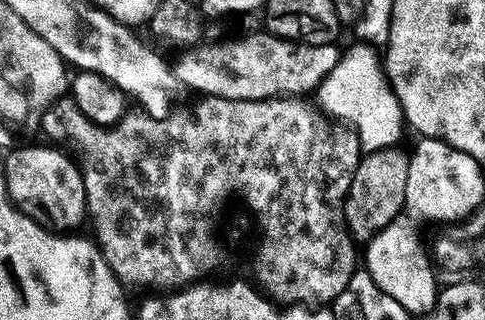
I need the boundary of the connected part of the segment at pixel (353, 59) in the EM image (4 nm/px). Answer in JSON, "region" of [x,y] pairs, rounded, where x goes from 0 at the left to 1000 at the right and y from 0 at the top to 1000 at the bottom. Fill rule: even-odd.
{"region":[[[746,128],[726,138],[718,159],[709,156],[701,169],[695,203],[658,263],[656,331],[685,375],[722,391],[740,425],[740,453],[751,475],[781,472],[790,459],[806,459],[825,444],[823,416],[835,403],[831,344],[823,334],[814,288],[806,281],[806,263],[798,253],[784,163],[779,172],[771,144]]]}

